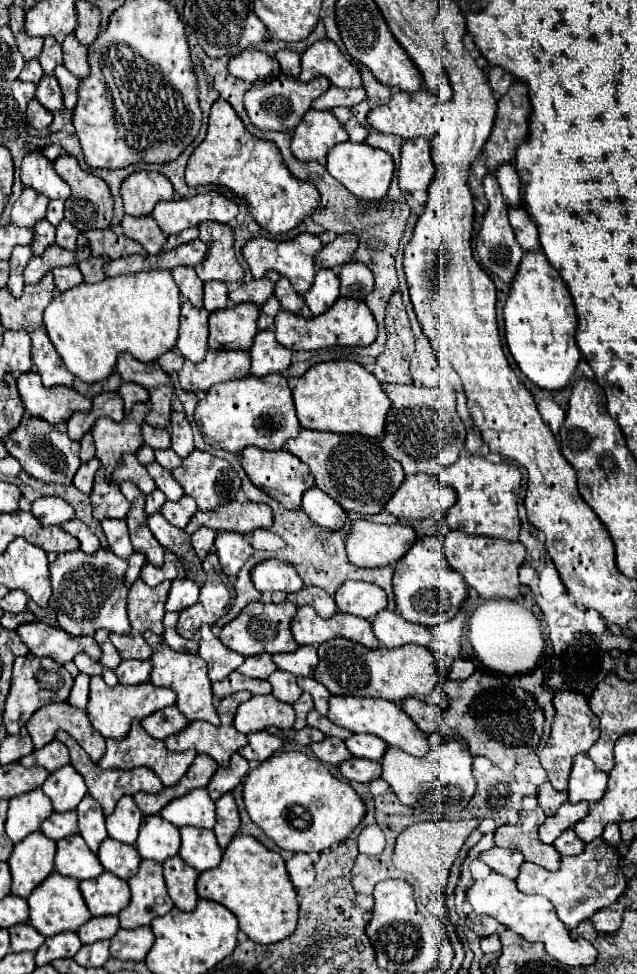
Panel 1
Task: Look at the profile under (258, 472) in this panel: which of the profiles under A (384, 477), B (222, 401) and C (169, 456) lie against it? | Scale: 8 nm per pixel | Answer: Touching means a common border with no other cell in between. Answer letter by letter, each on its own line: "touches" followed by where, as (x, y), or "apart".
A: touches (302, 463)
B: touches (260, 448)
C: apart

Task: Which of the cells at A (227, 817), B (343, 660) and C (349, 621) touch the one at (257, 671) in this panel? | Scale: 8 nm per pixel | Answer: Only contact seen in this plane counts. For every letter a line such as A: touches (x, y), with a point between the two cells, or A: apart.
A: apart
B: apart
C: apart

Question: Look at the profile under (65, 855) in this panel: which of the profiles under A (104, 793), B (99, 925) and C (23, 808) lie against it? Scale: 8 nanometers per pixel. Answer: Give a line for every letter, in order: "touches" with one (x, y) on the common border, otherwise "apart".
A: apart
B: apart
C: apart

